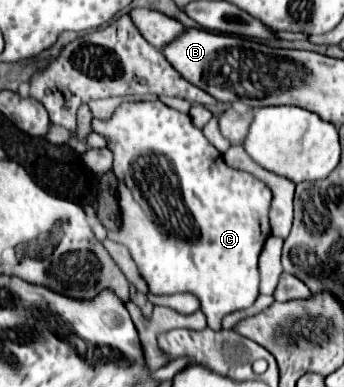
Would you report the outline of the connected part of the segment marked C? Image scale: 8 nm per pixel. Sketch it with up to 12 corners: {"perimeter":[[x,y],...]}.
{"perimeter":[[122,102],[124,244],[208,326],[252,306],[270,188],[190,116]]}

